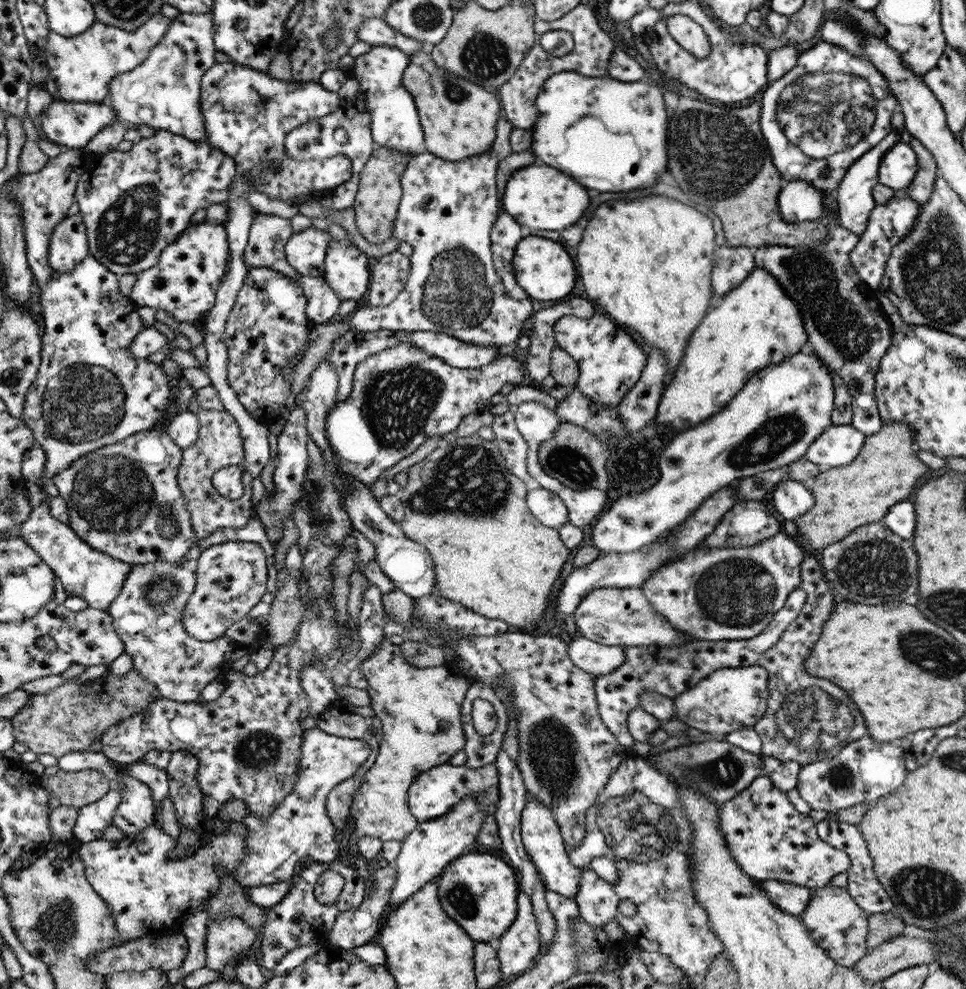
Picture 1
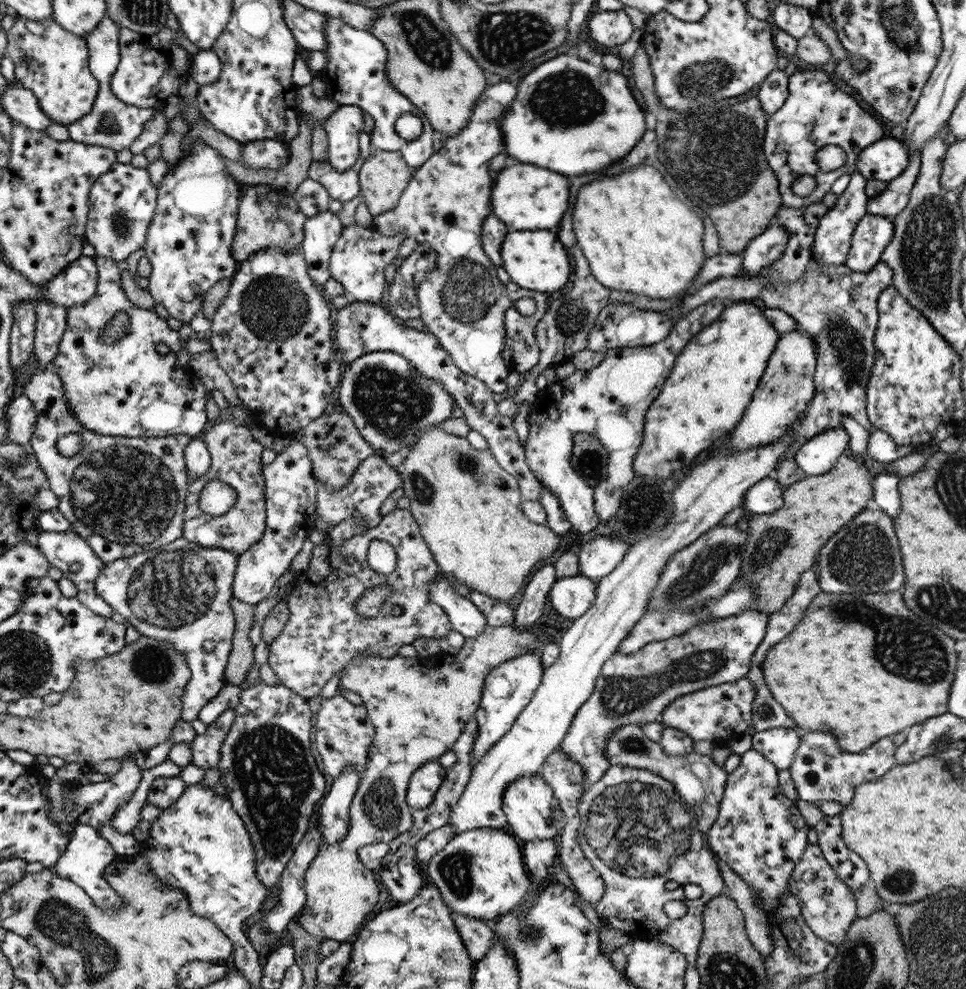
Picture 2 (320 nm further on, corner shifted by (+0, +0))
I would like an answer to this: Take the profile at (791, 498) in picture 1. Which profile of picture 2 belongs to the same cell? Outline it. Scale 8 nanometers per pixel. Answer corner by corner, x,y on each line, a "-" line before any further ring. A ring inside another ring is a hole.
768,476
747,490
744,509
756,515
772,514
783,505
783,490
773,476

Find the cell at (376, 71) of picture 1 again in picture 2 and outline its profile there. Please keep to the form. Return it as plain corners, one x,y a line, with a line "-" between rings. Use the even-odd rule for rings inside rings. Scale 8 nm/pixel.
326,16
324,25
324,39
327,47
322,50
327,58
324,69
316,73
316,76
327,88
326,98
339,102
340,105
359,105
368,112
375,122
371,133
371,143
375,149
388,152
399,152
410,164
412,171
422,166
434,153
432,138
434,127
430,119
409,98
406,98
392,85
387,74
387,47
382,40
372,35
370,31
356,30
343,18
-
412,113
423,122
423,131
416,140
404,140
394,130
395,122
404,114

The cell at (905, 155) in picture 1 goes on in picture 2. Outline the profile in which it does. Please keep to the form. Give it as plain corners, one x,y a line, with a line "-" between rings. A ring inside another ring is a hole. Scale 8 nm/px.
886,136
858,153
855,172
859,172
867,181
889,183
898,178
908,165
909,153
902,141

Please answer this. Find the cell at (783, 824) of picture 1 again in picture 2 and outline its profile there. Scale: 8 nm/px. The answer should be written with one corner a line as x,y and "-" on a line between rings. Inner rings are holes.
751,749
740,755
737,769
728,776
718,818
706,840
711,852
747,882
762,910
768,912
781,905
781,896
788,893
795,864
810,844
809,828
797,800
782,793
776,766

